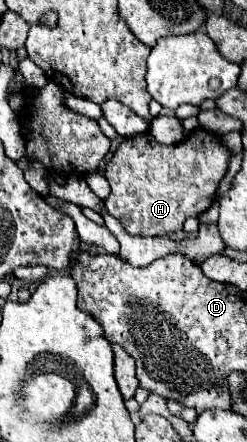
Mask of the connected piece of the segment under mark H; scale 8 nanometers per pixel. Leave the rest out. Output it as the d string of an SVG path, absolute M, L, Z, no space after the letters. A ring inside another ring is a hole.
M201 126L197 130L193 130L189 136L185 136L185 140L181 140L173 146L159 144L149 132L125 138L105 168L105 178L111 186L111 194L103 200L105 210L107 210L107 214L115 216L129 234L163 236L163 234L179 232L183 228L185 218L199 216L211 208L211 204L215 202L217 188L227 174L229 158L231 158L231 152L225 146L223 138Z

